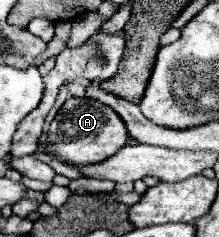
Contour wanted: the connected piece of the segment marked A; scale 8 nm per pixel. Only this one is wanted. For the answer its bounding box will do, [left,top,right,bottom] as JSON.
[46,97,130,165]

